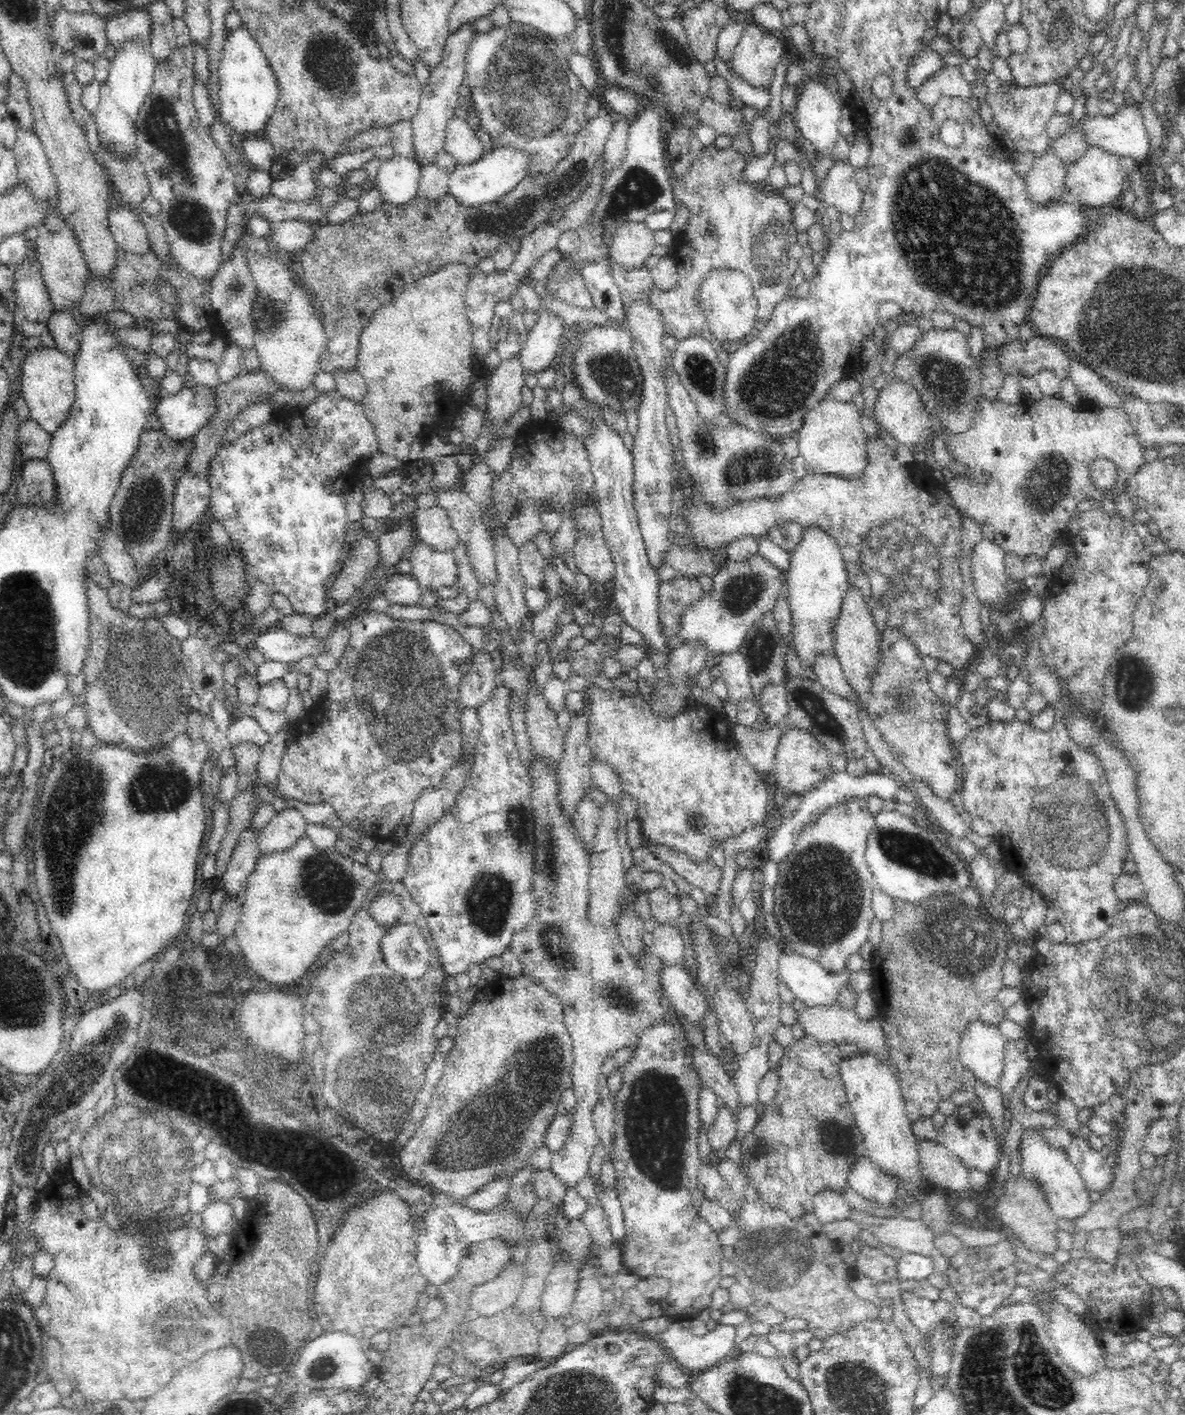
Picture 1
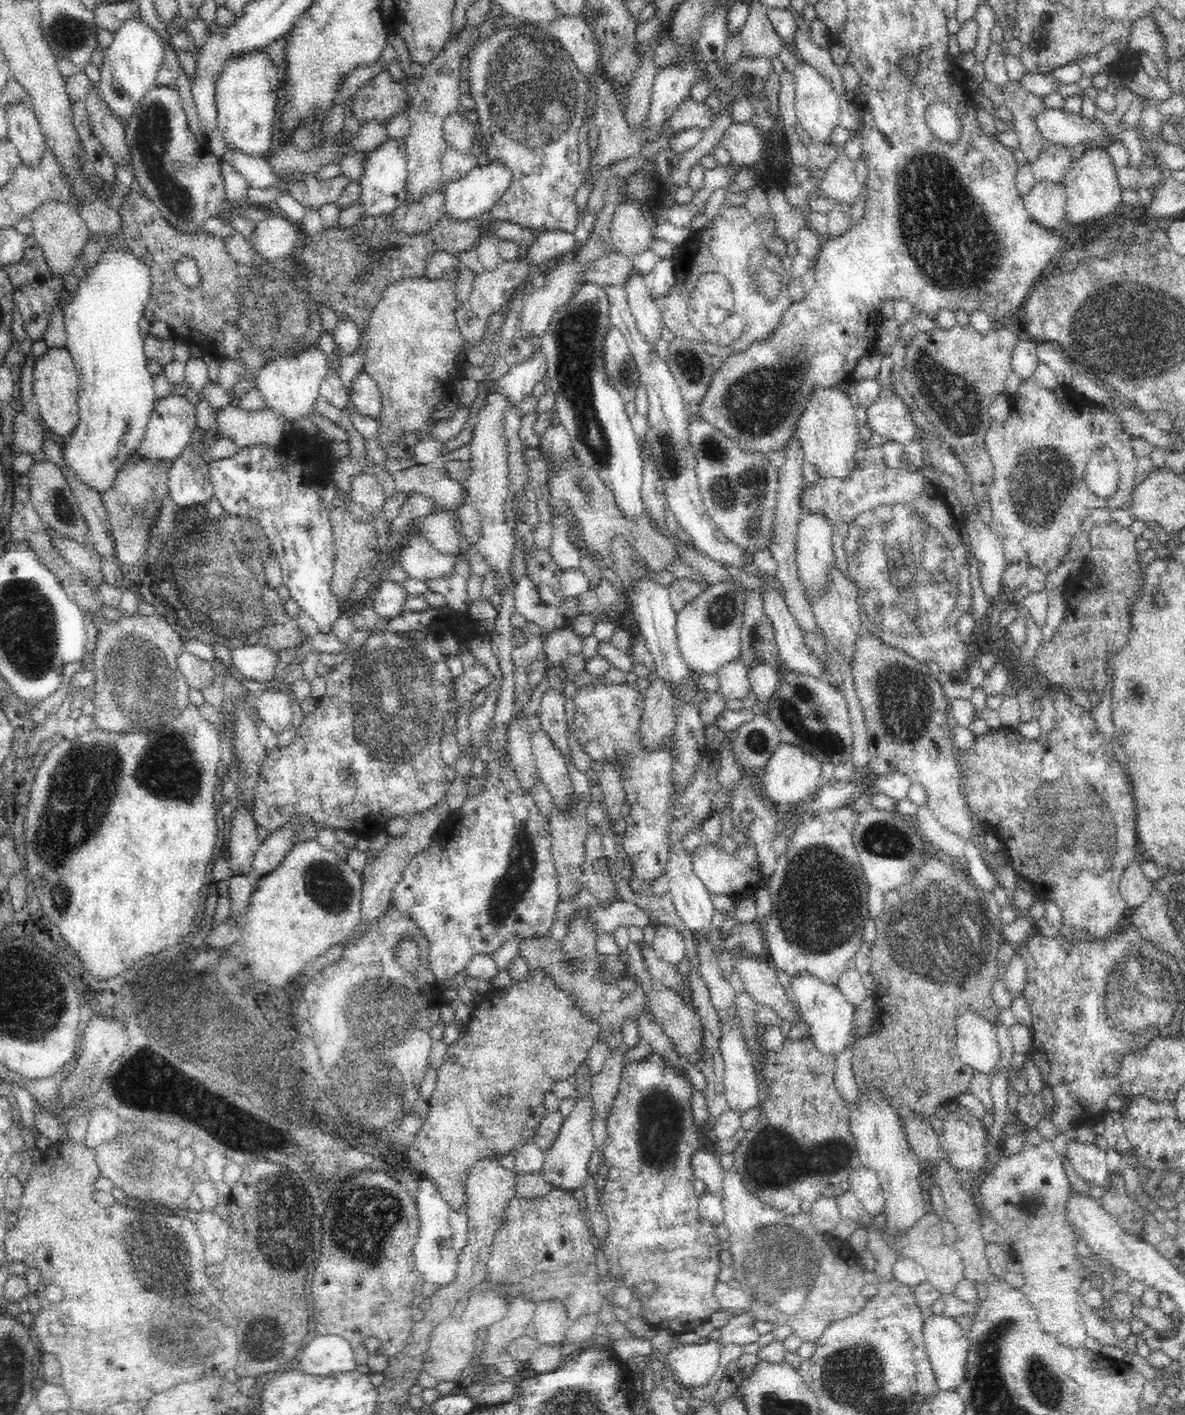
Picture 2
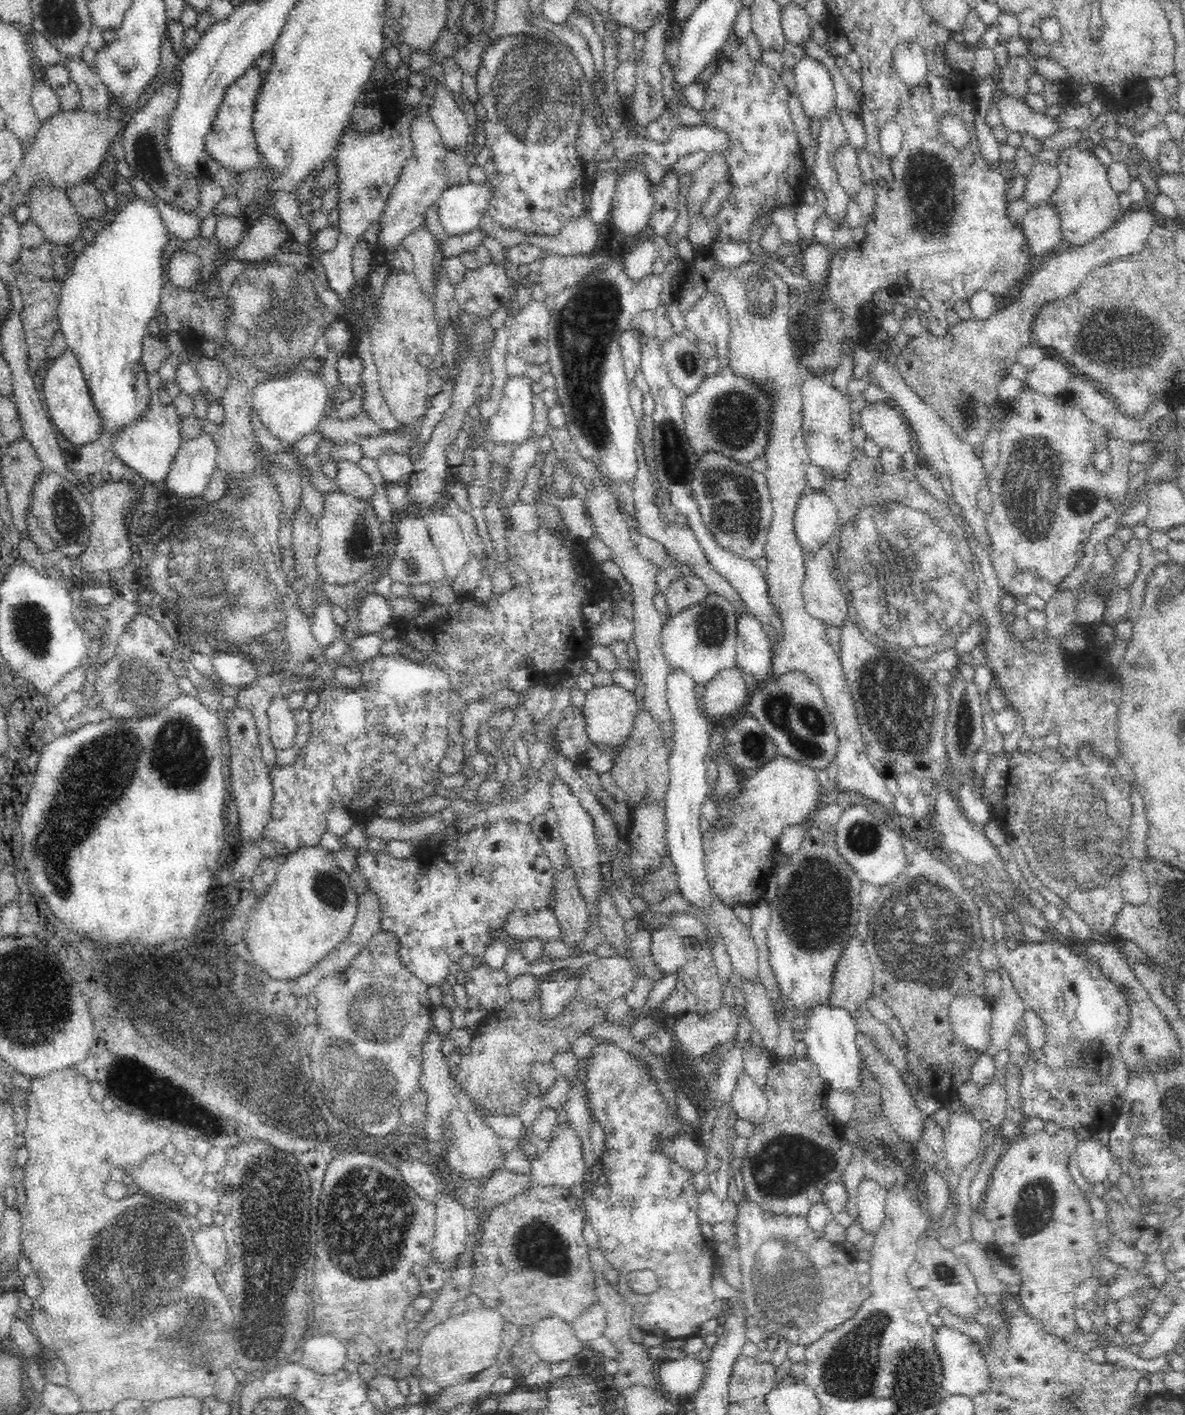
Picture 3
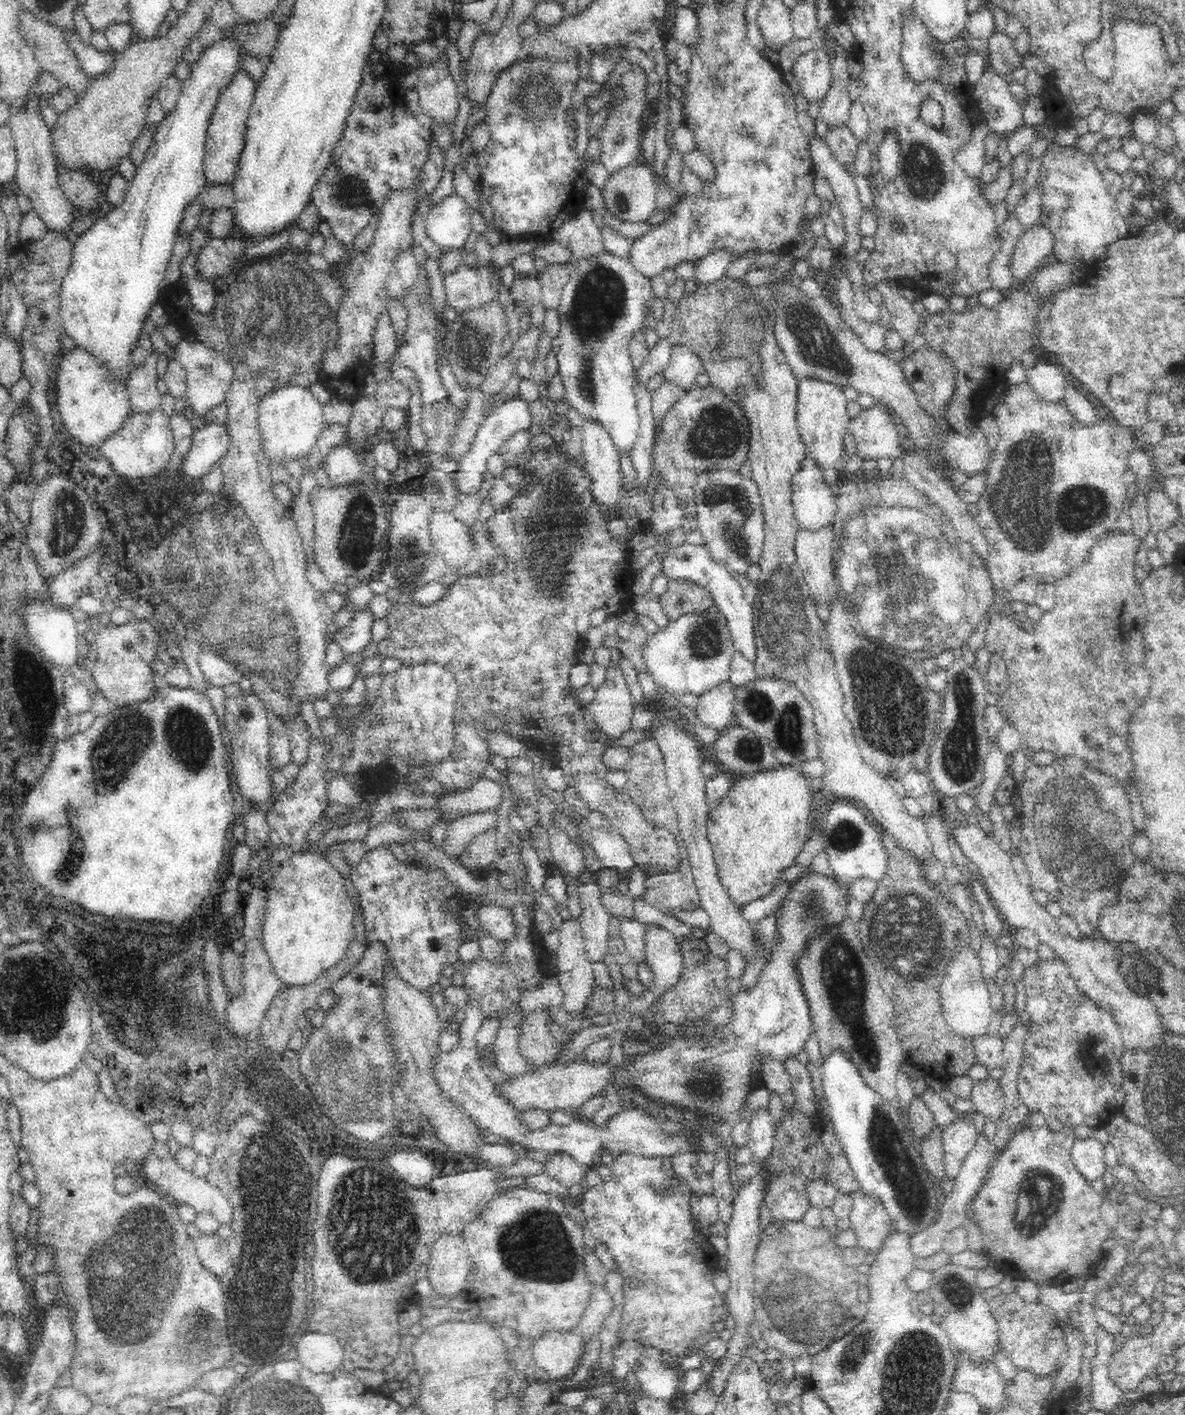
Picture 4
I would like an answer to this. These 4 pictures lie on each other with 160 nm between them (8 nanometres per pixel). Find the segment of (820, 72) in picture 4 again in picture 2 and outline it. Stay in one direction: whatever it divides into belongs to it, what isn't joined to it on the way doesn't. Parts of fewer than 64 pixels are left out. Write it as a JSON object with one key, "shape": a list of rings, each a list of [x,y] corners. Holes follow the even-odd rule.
{"shape":[[[799,59],[792,73],[795,76],[795,114],[797,123],[806,130],[813,142],[825,144],[830,138],[832,129],[838,125],[840,114],[838,95],[832,88],[832,84],[804,59]]]}

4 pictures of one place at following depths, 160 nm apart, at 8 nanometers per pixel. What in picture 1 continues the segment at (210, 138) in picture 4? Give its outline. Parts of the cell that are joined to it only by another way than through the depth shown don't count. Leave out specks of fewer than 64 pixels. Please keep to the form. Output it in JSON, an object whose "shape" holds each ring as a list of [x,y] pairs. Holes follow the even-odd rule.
{"shape":[[[244,25],[235,29],[229,32],[225,40],[219,63],[219,110],[223,118],[226,118],[232,132],[243,138],[260,138],[276,110],[279,100],[279,82],[268,59],[262,53],[262,48],[250,35],[248,29]]]}

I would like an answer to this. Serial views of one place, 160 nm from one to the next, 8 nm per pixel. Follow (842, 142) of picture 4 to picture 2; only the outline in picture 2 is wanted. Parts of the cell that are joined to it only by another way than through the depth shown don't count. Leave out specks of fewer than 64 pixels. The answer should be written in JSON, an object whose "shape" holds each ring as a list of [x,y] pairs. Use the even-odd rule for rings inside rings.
{"shape":[[[842,151],[825,170],[818,191],[836,206],[845,203],[851,206],[860,198],[862,188],[863,185],[857,182],[854,161]]]}

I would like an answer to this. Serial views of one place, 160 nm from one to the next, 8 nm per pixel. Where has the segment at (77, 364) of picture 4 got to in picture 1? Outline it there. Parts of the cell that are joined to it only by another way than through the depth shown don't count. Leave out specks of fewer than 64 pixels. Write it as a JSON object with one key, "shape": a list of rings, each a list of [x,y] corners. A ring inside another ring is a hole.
{"shape":[[[46,343],[32,351],[27,351],[20,366],[22,390],[20,397],[26,399],[31,420],[53,435],[69,418],[75,402],[75,362],[69,354]]]}

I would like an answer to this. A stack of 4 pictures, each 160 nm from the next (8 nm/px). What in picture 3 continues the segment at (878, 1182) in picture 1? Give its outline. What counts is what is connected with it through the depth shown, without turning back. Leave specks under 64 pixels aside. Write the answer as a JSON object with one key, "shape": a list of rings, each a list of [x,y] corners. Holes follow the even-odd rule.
{"shape":[[[865,1177],[858,1184],[855,1205],[858,1208],[856,1223],[865,1234],[876,1234],[884,1224],[886,1198],[888,1190],[870,1177]]]}

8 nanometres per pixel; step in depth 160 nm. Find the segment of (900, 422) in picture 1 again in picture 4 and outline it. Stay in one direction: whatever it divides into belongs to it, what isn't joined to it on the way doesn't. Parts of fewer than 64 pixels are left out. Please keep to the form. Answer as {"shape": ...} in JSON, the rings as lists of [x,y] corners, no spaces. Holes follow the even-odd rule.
{"shape":[[[880,403],[860,412],[850,420],[846,430],[854,438],[856,454],[864,462],[901,457],[898,427],[891,420],[891,412]]]}

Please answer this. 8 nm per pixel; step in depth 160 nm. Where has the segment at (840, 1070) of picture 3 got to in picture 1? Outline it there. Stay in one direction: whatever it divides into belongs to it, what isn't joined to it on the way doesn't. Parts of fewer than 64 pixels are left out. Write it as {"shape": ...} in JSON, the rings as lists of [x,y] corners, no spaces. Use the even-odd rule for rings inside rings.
{"shape":[[[781,953],[778,966],[779,980],[784,981],[794,997],[804,1002],[804,1006],[807,1006],[807,1008],[836,1007],[839,1005],[844,988],[849,986],[850,976],[846,972],[844,974],[826,972],[817,962],[799,957],[797,954]]]}

